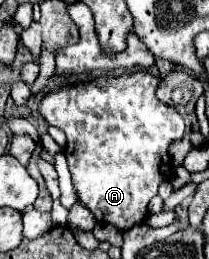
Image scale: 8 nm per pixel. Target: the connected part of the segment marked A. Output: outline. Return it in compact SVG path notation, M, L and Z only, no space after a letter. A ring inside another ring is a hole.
M148 71L126 73L120 77L98 77L86 85L54 89L40 105L42 117L50 125L62 129L68 137L64 153L80 203L92 211L98 223L110 223L120 231L126 231L146 219L148 201L158 193L158 185L172 177L168 145L184 135L184 119L176 109L156 99L156 85L158 77Z

